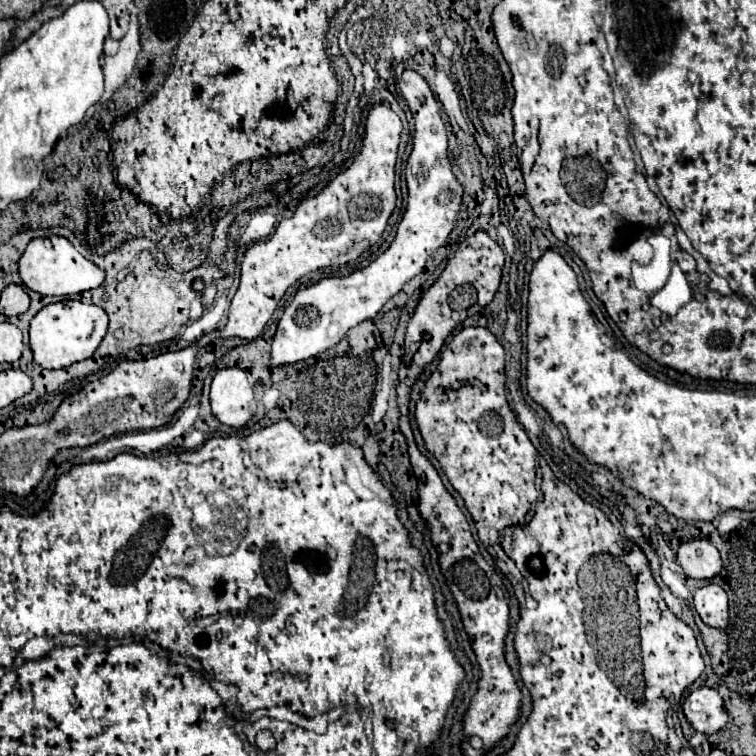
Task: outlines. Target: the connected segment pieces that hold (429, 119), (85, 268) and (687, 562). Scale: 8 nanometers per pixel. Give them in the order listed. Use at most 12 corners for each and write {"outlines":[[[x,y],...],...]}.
{"outlines":[[[403,72],[415,118],[395,240],[369,266],[295,294],[273,366],[313,358],[425,268],[463,188],[439,102]],[[67,238],[31,240],[19,276],[43,296],[99,288],[105,270]],[[709,540],[683,542],[677,562],[689,578],[711,580],[721,570]]]}

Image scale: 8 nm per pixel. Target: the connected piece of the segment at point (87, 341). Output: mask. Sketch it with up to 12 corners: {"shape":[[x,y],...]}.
{"shape":[[77,300],[31,320],[35,362],[59,370],[87,360],[107,312]]}

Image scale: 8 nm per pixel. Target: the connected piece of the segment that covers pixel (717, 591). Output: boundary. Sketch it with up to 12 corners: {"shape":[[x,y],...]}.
{"shape":[[719,584],[695,592],[695,610],[713,628],[729,620],[727,592]]}

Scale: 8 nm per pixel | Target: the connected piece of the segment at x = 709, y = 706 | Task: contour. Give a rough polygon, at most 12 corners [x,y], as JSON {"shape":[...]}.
{"shape":[[697,688],[683,702],[689,724],[703,734],[725,728],[723,698]]}

